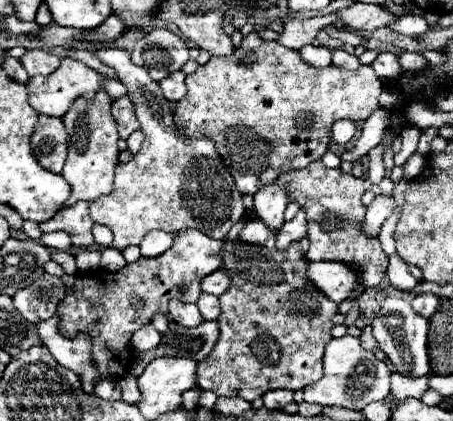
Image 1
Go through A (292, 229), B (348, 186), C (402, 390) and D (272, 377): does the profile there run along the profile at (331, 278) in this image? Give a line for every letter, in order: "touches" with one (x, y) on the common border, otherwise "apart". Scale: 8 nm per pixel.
A: apart
B: touches (335, 261)
C: apart
D: touches (317, 286)

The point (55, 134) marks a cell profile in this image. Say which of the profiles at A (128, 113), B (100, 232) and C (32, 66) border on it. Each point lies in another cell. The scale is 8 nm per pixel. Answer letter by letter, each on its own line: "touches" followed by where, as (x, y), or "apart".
A: apart
B: apart
C: apart

